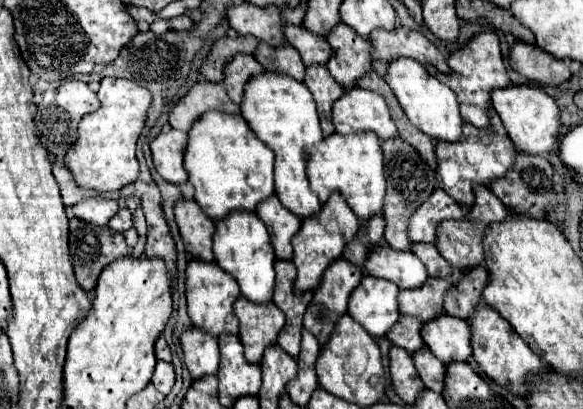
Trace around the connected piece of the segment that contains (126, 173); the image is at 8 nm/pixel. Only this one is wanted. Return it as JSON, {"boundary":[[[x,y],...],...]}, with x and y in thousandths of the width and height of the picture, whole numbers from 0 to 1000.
{"boundary":[[[180,188],[166,237],[173,262],[136,296],[132,340],[111,374],[111,403],[122,418],[129,447],[142,462],[163,462],[170,472],[204,467],[238,433],[232,355],[252,291],[259,232],[228,198]]]}

